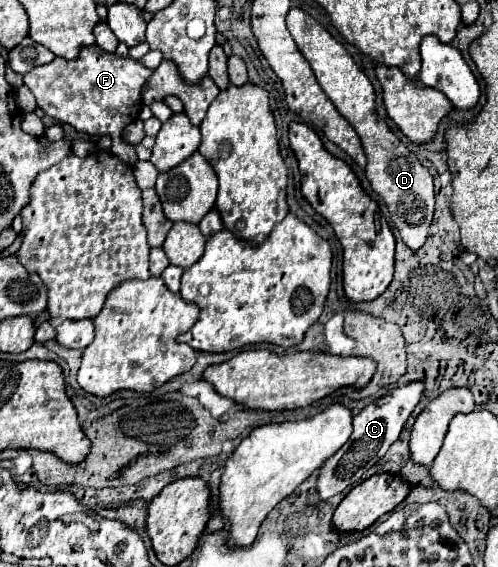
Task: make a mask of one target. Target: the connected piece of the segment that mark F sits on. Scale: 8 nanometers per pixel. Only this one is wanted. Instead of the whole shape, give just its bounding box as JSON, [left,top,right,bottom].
[24,46,152,165]

